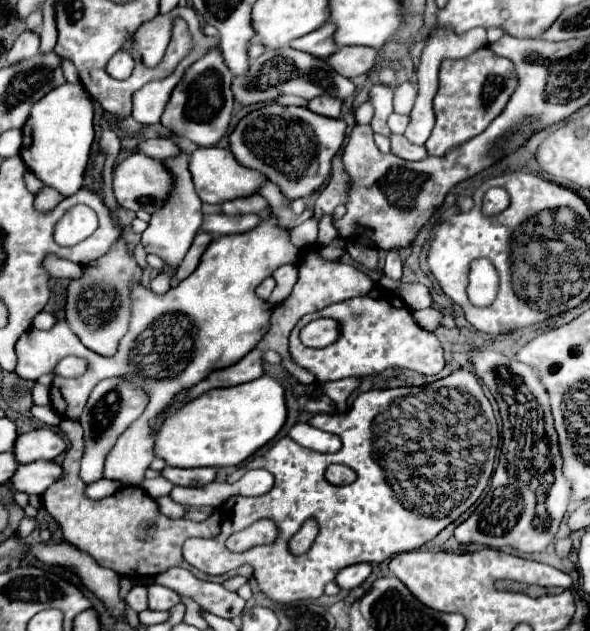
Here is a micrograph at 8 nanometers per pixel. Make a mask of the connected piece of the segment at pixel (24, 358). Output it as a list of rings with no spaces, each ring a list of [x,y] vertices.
[[[270,213],[268,219],[264,219],[258,227],[250,229],[248,233],[214,237],[208,249],[202,253],[196,271],[168,293],[154,295],[150,289],[136,285],[130,295],[130,329],[122,337],[118,353],[114,357],[102,357],[86,349],[80,339],[70,331],[68,323],[60,319],[52,329],[28,329],[16,341],[16,373],[20,377],[36,381],[44,373],[54,373],[56,363],[60,359],[68,355],[84,357],[88,361],[88,371],[82,377],[54,377],[50,389],[52,407],[66,419],[80,417],[90,389],[94,389],[94,385],[106,377],[132,379],[138,387],[144,387],[150,395],[146,411],[118,437],[104,465],[106,479],[140,485],[144,481],[146,469],[154,459],[148,421],[156,417],[178,391],[196,385],[214,369],[230,367],[256,347],[256,343],[266,333],[264,329],[268,325],[272,305],[258,299],[254,289],[278,267],[286,263],[298,263],[298,255],[300,251],[292,245],[288,229],[280,227],[278,217]]]

